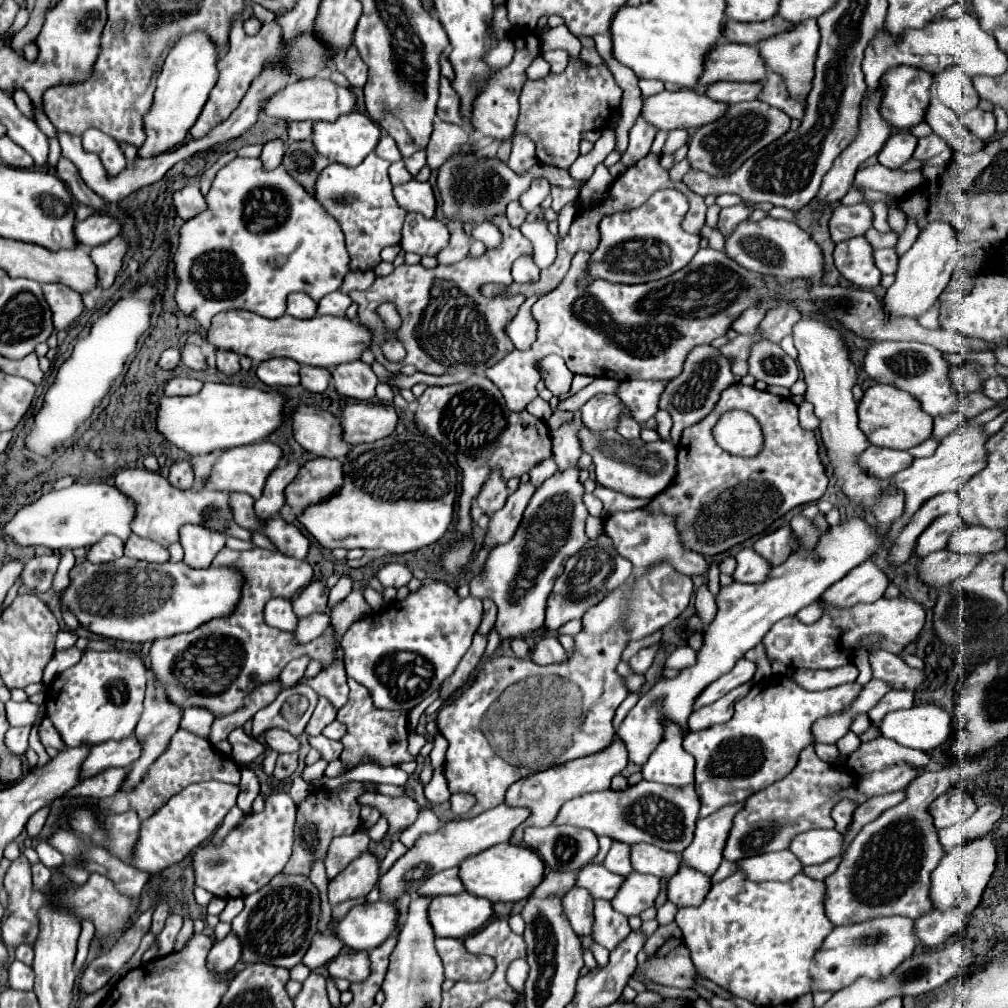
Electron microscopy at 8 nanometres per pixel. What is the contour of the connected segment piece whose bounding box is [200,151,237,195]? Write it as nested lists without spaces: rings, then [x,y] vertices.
[[[227,152],[223,154],[211,167],[204,170],[200,176],[200,191],[202,191],[204,195],[210,191],[210,185],[212,185],[212,181],[214,181],[214,175],[216,175],[216,173],[224,167],[224,165],[228,164],[236,157],[236,152]]]

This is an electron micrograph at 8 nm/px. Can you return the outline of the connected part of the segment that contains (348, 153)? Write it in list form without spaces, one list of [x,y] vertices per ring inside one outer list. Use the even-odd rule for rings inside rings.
[[[356,111],[342,115],[332,123],[316,121],[314,133],[312,133],[312,145],[322,157],[330,159],[332,163],[342,163],[342,165],[348,165],[348,167],[356,167],[358,163],[362,163],[364,157],[370,151],[374,151],[378,139],[380,139],[378,125],[374,125],[374,121],[368,115],[362,115],[362,113],[356,113]]]

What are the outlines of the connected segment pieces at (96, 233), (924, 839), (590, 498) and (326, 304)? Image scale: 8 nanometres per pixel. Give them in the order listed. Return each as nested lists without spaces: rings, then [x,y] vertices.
[[[94,213],[84,221],[76,223],[76,239],[82,247],[96,247],[104,241],[110,241],[122,231],[120,221],[110,213]]]
[[[982,755],[962,763],[960,767],[946,765],[940,771],[924,771],[912,779],[912,783],[904,789],[904,801],[864,825],[860,835],[856,835],[856,839],[846,847],[838,869],[826,877],[826,917],[834,925],[850,925],[872,917],[910,915],[910,919],[916,919],[928,913],[932,909],[930,875],[944,857],[928,805],[936,799],[936,795],[946,793],[960,779],[974,779],[990,769],[990,759]]]
[[[586,493],[584,495],[584,505],[586,505],[588,513],[592,516],[598,517],[602,513],[602,501],[596,499],[592,493]]]
[[[342,291],[328,293],[328,295],[324,295],[318,301],[318,315],[338,315],[338,317],[344,317],[344,313],[346,313],[350,303],[352,303],[352,299],[346,293],[342,293]]]

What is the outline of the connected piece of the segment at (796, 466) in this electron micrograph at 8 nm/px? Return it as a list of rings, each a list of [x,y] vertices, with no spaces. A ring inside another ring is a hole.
[[[734,383],[722,391],[720,401],[708,417],[684,431],[678,443],[676,479],[646,509],[664,513],[678,511],[676,521],[682,543],[700,555],[712,557],[764,533],[790,509],[818,501],[826,487],[828,477],[818,455],[816,433],[800,427],[798,405],[768,391]],[[730,409],[744,409],[760,421],[764,449],[758,457],[736,457],[716,445],[712,427]]]

